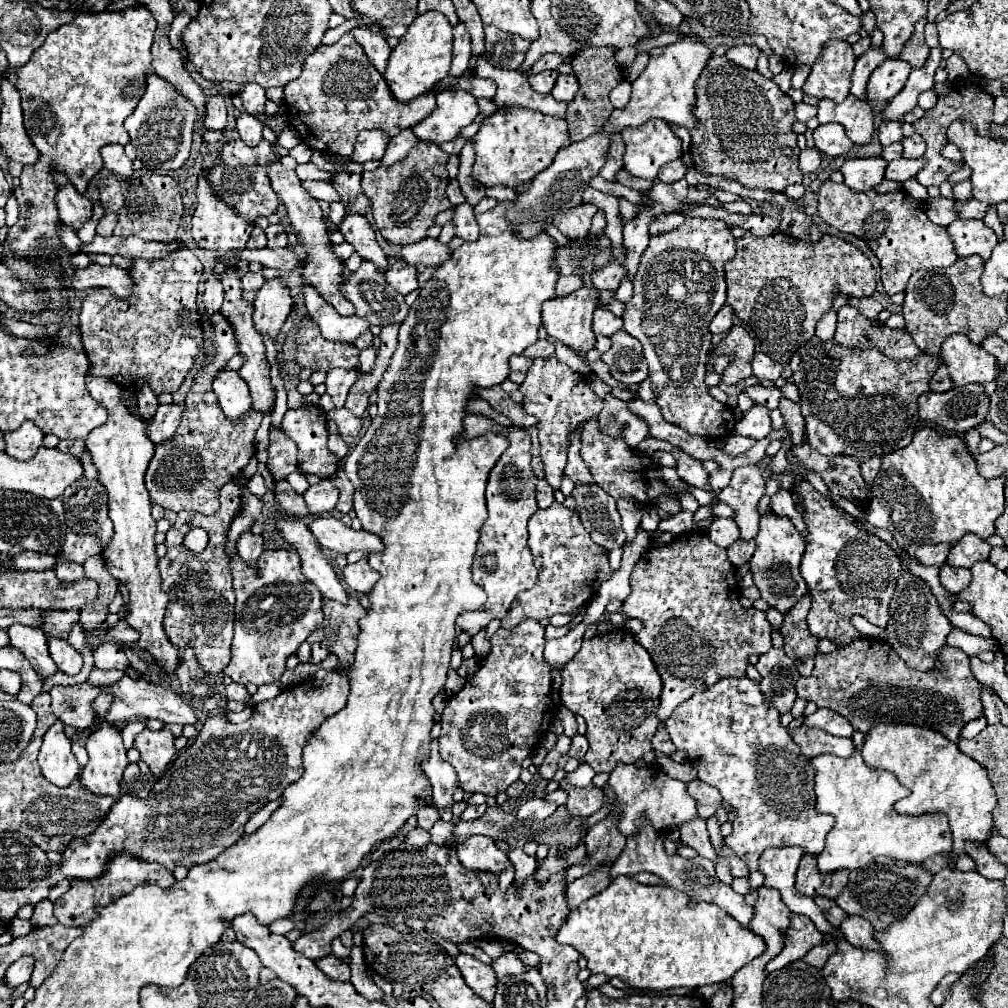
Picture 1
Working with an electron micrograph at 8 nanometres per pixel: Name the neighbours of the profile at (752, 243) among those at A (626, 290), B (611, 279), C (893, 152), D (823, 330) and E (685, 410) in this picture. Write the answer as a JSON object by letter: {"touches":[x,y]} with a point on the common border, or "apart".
{"A":"apart","B":"apart","C":"apart","D":{"touches":[820,320]},"E":{"touches":[724,270]}}

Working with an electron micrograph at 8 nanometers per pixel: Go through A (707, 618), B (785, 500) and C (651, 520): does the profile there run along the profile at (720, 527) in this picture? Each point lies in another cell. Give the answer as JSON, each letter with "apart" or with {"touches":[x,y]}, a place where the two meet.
{"A":{"touches":[714,542]},"B":"apart","C":"apart"}

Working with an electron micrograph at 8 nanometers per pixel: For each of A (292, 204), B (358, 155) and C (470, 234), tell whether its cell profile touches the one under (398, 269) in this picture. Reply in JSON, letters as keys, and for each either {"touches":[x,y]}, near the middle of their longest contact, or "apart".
{"A":"apart","B":"apart","C":"apart"}

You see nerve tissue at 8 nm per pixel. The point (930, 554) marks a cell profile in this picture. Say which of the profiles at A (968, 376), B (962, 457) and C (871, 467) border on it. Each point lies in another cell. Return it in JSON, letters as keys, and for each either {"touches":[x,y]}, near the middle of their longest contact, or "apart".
{"A":"apart","B":{"touches":[934,544]},"C":"apart"}

